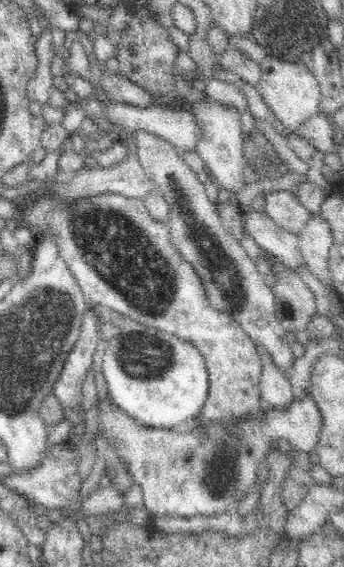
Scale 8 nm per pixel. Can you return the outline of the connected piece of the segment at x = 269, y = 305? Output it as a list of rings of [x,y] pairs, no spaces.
[[[143,130],[136,131],[135,137],[144,177],[148,177],[152,187],[162,194],[168,204],[170,212],[165,222],[170,239],[180,256],[197,272],[210,307],[218,313],[229,314],[257,348],[270,351],[274,363],[285,371],[292,366],[293,358],[291,347],[282,342],[286,330],[276,318],[272,290],[264,285],[253,260],[239,240],[222,227],[215,206],[206,195],[205,184],[199,182],[197,174],[184,164],[168,141]]]

